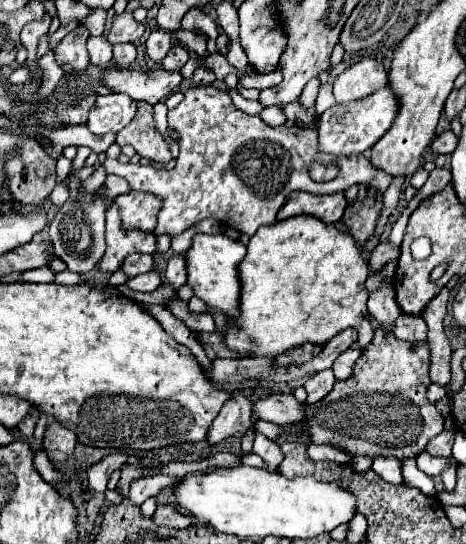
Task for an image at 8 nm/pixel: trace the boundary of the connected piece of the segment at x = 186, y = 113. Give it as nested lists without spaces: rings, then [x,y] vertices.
[[[198,85],[190,87],[184,93],[184,99],[168,111],[168,127],[176,129],[180,133],[180,157],[176,159],[174,169],[156,169],[150,165],[132,165],[132,163],[120,163],[118,159],[106,159],[102,165],[106,167],[106,173],[110,175],[120,175],[124,177],[132,191],[144,191],[158,195],[164,199],[164,207],[158,215],[158,225],[154,229],[156,235],[168,233],[168,235],[180,235],[188,227],[196,225],[202,219],[214,217],[228,227],[254,235],[258,227],[262,225],[272,225],[276,223],[276,213],[284,205],[286,197],[290,191],[308,191],[308,193],[338,193],[346,191],[352,185],[358,183],[374,183],[376,187],[386,187],[392,183],[392,177],[386,175],[384,171],[376,171],[370,167],[368,159],[364,155],[344,155],[344,157],[334,157],[332,161],[338,163],[340,173],[334,181],[328,183],[316,183],[308,175],[308,167],[314,159],[320,159],[322,151],[318,149],[318,131],[316,129],[304,129],[304,127],[270,127],[266,125],[258,115],[246,115],[240,109],[234,107],[230,95],[224,89],[216,89],[214,85]]]

